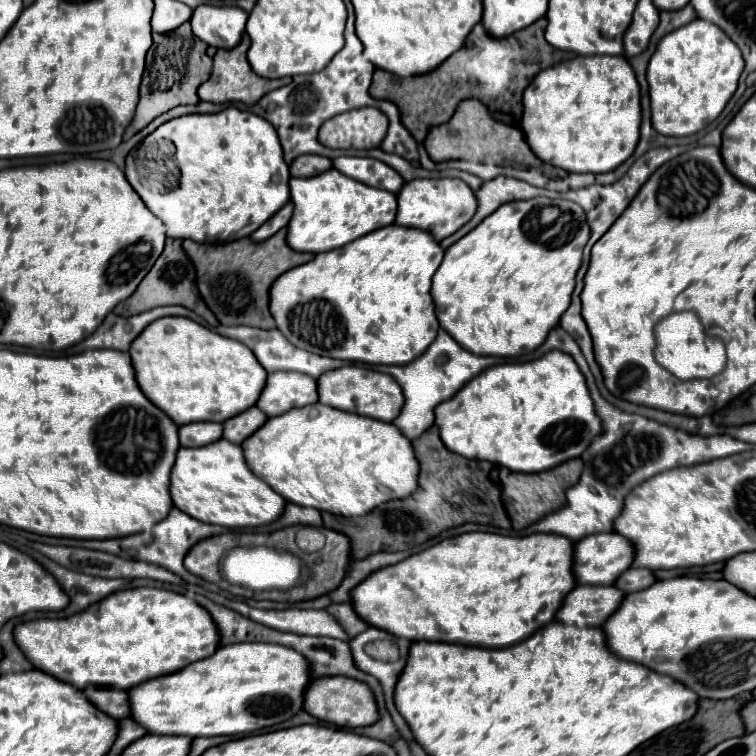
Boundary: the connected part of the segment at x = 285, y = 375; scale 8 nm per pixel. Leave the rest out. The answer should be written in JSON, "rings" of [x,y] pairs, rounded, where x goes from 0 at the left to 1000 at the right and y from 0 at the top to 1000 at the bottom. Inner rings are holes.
{"rings":[[[358,492],[340,529],[353,550],[369,550],[385,540],[419,532],[419,503],[396,492]]]}

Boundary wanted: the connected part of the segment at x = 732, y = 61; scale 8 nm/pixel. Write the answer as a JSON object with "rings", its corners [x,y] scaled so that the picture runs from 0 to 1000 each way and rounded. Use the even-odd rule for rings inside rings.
{"rings":[[[922,24],[885,42],[872,56],[856,90],[864,169],[880,180],[911,180],[930,172],[972,124],[980,95],[980,66],[948,32]]]}

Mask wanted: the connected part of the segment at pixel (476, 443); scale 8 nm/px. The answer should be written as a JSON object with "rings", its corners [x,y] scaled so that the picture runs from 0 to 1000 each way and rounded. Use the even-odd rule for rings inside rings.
{"rings":[[[729,463],[705,479],[660,481],[639,489],[599,526],[575,540],[575,561],[581,563],[586,587],[597,598],[623,608],[644,608],[668,616],[676,624],[718,624],[747,608],[766,606],[782,582],[795,571],[795,556],[787,548],[774,497],[761,476],[742,463]]]}

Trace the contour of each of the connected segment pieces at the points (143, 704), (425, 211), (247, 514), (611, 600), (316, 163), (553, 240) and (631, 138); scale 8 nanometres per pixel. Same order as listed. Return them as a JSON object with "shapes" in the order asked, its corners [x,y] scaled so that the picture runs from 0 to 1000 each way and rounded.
{"shapes":[[[[300,852],[287,857],[284,865],[276,870],[253,876],[242,886],[231,892],[208,894],[192,899],[189,905],[176,907],[168,913],[173,921],[173,950],[189,960],[197,971],[216,971],[216,974],[311,974],[311,971],[329,971],[353,960],[364,960],[377,955],[388,944],[398,939],[401,931],[401,913],[409,905],[409,886],[406,876],[396,862],[385,857],[374,857],[369,852]]],[[[581,235],[581,238],[544,238],[536,241],[525,254],[525,291],[528,299],[544,299],[554,304],[565,304],[573,310],[578,320],[597,312],[615,294],[620,294],[631,278],[628,257],[623,249],[604,235]]],[[[290,579],[266,593],[237,593],[226,622],[226,661],[229,667],[274,693],[298,698],[327,698],[356,693],[372,683],[377,661],[361,651],[345,632],[340,632],[319,598],[319,590]]],[[[761,775],[745,794],[737,820],[763,828],[795,828],[821,799],[824,783],[819,783],[813,775]]],[[[401,204],[401,206],[393,206],[382,225],[385,225],[385,233],[417,233],[417,230],[425,230],[430,225],[438,222],[438,212],[430,209],[430,206],[417,206],[417,204]]],[[[702,262],[660,272],[644,291],[591,328],[573,365],[573,397],[583,434],[602,444],[612,460],[634,471],[687,471],[713,460],[753,407],[761,362],[769,352],[769,333],[776,317],[779,299],[774,280],[761,267]]],[[[763,74],[713,95],[692,122],[689,172],[708,206],[724,217],[750,228],[779,230],[800,230],[813,225],[840,201],[848,180],[845,108],[837,90],[824,74]]]]}

